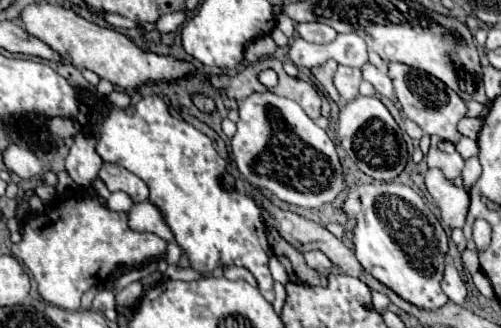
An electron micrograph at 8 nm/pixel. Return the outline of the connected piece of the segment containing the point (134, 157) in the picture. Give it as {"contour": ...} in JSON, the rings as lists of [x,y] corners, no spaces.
{"contour":[[[144,97],[136,105],[136,113],[130,117],[122,109],[112,109],[98,125],[96,125],[96,139],[98,139],[98,155],[104,161],[116,163],[138,175],[150,189],[150,203],[156,205],[168,227],[172,229],[178,245],[188,253],[190,267],[202,273],[210,273],[216,267],[228,267],[238,265],[246,267],[258,281],[258,291],[266,301],[274,301],[274,289],[272,289],[272,275],[268,269],[270,259],[270,247],[266,239],[266,225],[260,217],[260,207],[240,195],[235,189],[224,189],[220,179],[226,171],[226,161],[216,153],[212,141],[200,133],[194,125],[174,119],[168,111],[168,105],[160,97]]]}

